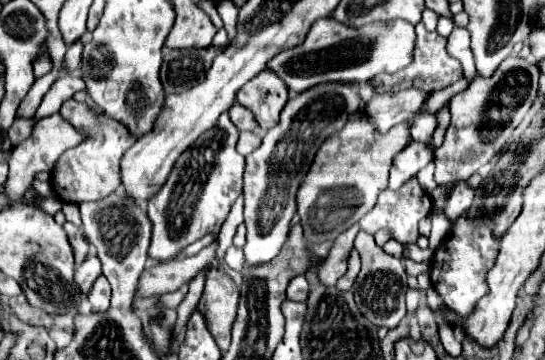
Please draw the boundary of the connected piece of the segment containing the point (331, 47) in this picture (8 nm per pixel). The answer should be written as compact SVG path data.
M323 18L311 26L303 44L279 52L267 62L267 68L273 70L287 84L289 92L299 94L315 84L329 80L365 82L381 72L397 72L411 64L413 46L415 28L411 24L395 20L391 28L383 28L383 24L369 24L367 28L347 28L331 18Z

